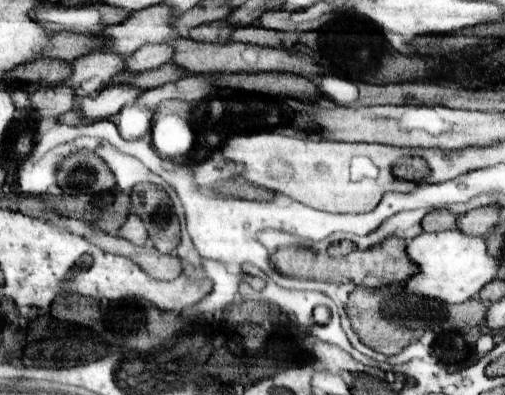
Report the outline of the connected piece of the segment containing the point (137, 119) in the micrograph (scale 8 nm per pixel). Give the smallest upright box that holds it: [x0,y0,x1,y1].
[110,104,154,140]

